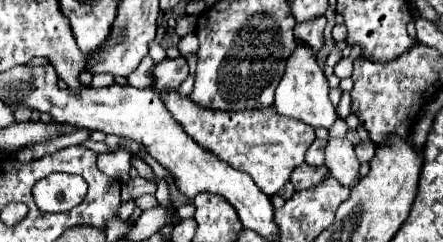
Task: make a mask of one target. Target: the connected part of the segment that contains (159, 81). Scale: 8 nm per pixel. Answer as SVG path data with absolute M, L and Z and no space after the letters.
M184 57L166 59L154 65L152 75L156 81L156 89L174 89L188 77L188 63Z

